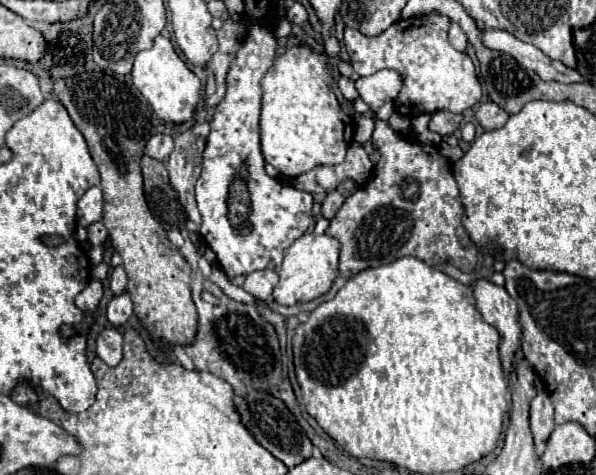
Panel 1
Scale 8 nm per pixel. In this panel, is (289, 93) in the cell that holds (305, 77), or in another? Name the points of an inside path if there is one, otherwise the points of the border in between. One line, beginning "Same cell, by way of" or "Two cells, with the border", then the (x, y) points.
Same cell, by way of (296, 85)

